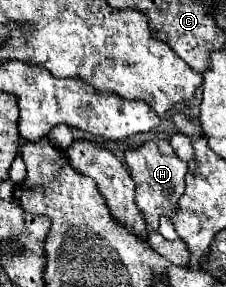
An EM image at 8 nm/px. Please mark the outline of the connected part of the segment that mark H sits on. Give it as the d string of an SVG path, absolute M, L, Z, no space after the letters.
M152 140L146 142L134 150L124 152L126 168L136 182L136 204L142 210L148 230L158 230L158 218L160 216L172 216L178 206L178 198L184 194L184 174L188 172L188 164L178 160L172 146L168 146L164 140Z

